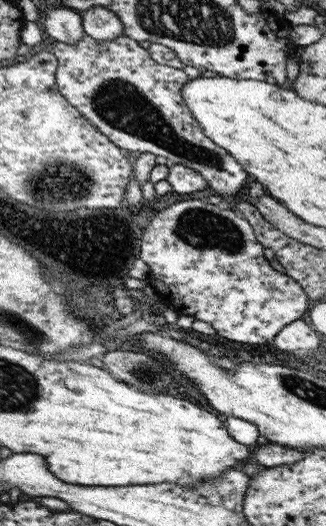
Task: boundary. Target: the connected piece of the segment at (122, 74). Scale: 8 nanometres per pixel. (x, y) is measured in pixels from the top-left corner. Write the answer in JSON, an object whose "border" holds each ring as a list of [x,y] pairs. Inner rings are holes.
{"border":[[[84,34],[83,38],[73,45],[55,42],[50,52],[56,58],[54,77],[61,96],[117,148],[132,155],[149,152],[153,156],[164,156],[168,164],[190,168],[198,172],[205,179],[207,186],[212,188],[215,194],[223,197],[225,202],[233,199],[235,193],[241,190],[247,173],[227,151],[203,134],[181,97],[181,88],[188,80],[183,71],[157,64],[136,41],[124,35],[112,42],[100,42],[93,41],[93,38]]]}

